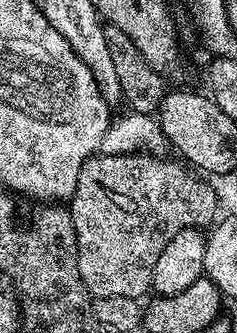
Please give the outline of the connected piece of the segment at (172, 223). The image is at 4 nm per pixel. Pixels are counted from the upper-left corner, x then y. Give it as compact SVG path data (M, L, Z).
M98 153L93 158L87 160L83 165L83 169L79 169L79 185L75 185L75 193L71 202L68 204L70 213L75 221L75 237L77 238L77 268L81 274L83 285L89 290L90 296L93 297L131 297L140 300L141 295L148 296L153 286L153 270L155 269L155 261L159 261L159 253L163 253L163 248L167 245L167 241L171 241L171 237L175 237L175 233L179 233L188 227L204 228L205 210L210 206L214 206L215 200L213 192L200 179L200 174L194 173L184 162L178 161L176 158L167 159L160 155L150 155L148 153L138 153L132 155L104 155Z

